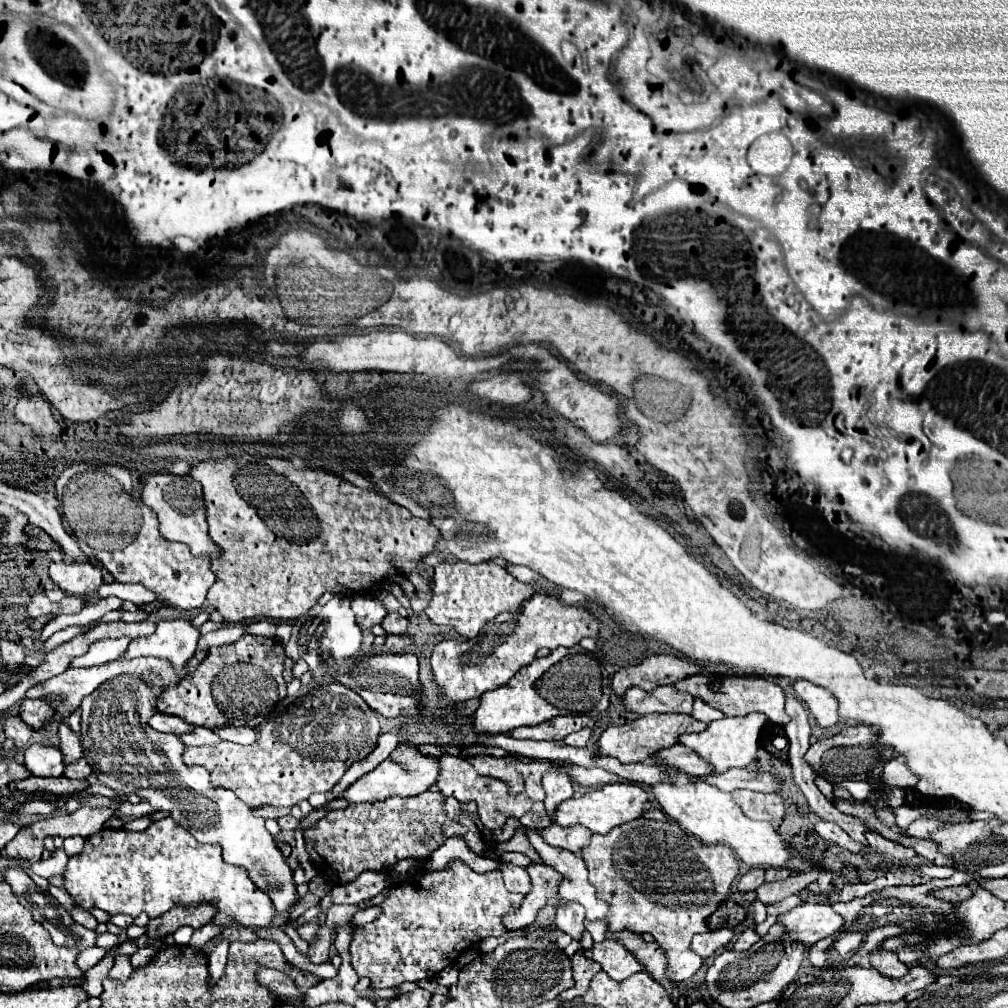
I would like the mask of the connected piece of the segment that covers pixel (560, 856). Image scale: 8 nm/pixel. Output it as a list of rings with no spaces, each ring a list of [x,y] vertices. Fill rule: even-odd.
[[[525,827],[523,831],[529,843],[535,847],[537,855],[541,857],[541,861],[563,875],[563,881],[559,885],[559,897],[581,903],[587,911],[587,919],[605,919],[607,907],[605,903],[601,903],[601,899],[597,899],[591,883],[587,881],[587,867],[583,859],[571,851],[547,845],[537,829]]]

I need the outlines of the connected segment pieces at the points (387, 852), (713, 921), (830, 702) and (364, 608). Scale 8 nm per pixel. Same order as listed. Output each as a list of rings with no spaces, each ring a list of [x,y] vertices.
[[[431,791],[407,799],[391,795],[377,803],[351,803],[347,809],[331,811],[313,831],[305,831],[303,837],[317,873],[331,885],[345,885],[367,869],[383,871],[383,867],[407,857],[427,859],[449,835],[461,835],[479,855],[497,845],[493,843],[491,831],[481,827],[475,803],[459,803],[457,799]]]
[[[727,899],[725,903],[721,903],[719,911],[715,911],[713,917],[709,917],[709,927],[711,929],[737,927],[745,917],[747,917],[747,911],[741,905],[737,905],[735,901]]]
[[[801,681],[801,691],[799,695],[805,699],[805,703],[809,705],[809,711],[813,713],[813,717],[817,719],[819,727],[827,729],[833,727],[839,721],[837,715],[837,699],[835,695],[831,695],[827,689],[819,687],[819,685],[811,685],[809,681]]]
[[[365,593],[351,597],[351,609],[357,615],[357,623],[361,623],[361,629],[371,629],[373,625],[381,623],[381,619],[387,615],[385,605]]]

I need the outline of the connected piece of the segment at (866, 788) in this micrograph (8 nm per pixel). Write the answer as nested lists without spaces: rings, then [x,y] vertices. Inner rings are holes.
[[[843,781],[841,783],[857,801],[867,801],[871,795],[871,785],[867,781]]]

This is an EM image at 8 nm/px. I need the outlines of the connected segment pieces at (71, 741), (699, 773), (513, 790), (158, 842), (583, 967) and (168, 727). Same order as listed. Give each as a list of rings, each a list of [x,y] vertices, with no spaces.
[[[65,723],[59,725],[59,739],[61,739],[59,749],[61,749],[63,755],[65,755],[65,765],[69,765],[69,763],[73,763],[73,761],[77,761],[77,759],[83,757],[81,739],[79,739],[77,733],[73,733],[73,731],[69,729],[69,725],[65,725]]]
[[[681,743],[659,751],[655,755],[655,759],[665,759],[665,763],[671,763],[673,767],[677,767],[689,775],[695,775],[695,777],[707,777],[707,775],[715,773],[711,763],[707,763],[703,757],[699,757],[695,751],[691,751],[689,747],[681,745]]]
[[[473,755],[469,757],[469,763],[475,767],[479,775],[487,775],[503,781],[509,787],[511,795],[517,795],[523,791],[523,777],[515,769],[515,765],[507,765],[503,759],[497,759],[491,755]]]
[[[171,817],[155,821],[141,833],[103,829],[87,837],[83,851],[69,857],[63,881],[73,903],[85,911],[97,907],[109,915],[125,913],[131,917],[145,911],[149,919],[155,919],[177,905],[213,903],[243,927],[269,927],[273,919],[269,897],[253,885],[241,867],[227,865],[221,859],[221,847],[199,843]]]
[[[579,951],[573,955],[573,979],[575,979],[575,987],[571,987],[569,991],[563,991],[563,995],[559,995],[559,999],[563,1001],[571,1001],[577,999],[581,995],[585,995],[591,979],[595,973],[601,971],[599,963],[593,963],[589,959],[585,959],[585,955]]]
[[[155,713],[147,723],[149,723],[149,727],[153,727],[159,733],[173,733],[173,735],[183,735],[193,729],[193,725],[185,723],[183,719],[177,719],[173,715],[165,715],[165,713]]]

